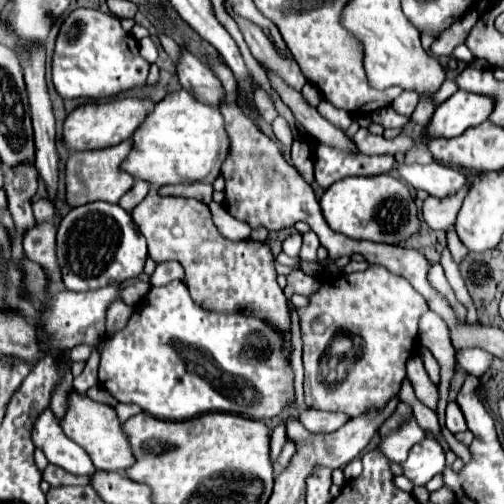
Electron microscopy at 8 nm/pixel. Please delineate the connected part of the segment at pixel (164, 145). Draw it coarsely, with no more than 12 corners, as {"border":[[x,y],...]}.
{"border":[[169,93],[121,169],[213,183],[231,147],[219,107]]}

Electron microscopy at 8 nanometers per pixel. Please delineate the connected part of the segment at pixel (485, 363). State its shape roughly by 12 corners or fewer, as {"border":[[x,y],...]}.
{"border":[[479,347],[455,351],[467,373],[485,373],[493,355]]}

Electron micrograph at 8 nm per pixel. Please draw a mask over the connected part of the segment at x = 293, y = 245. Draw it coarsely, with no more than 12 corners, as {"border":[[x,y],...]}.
{"border":[[291,235],[283,241],[283,251],[297,257],[301,249],[301,235]]}

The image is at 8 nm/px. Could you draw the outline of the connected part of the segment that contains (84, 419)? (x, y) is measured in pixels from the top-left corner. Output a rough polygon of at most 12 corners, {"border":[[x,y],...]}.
{"border":[[71,391],[61,429],[95,469],[125,473],[135,463],[109,405]]}

